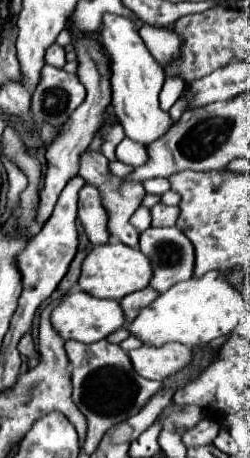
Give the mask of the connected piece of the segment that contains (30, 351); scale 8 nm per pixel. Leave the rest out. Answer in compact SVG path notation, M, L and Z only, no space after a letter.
M28 331L28 334L24 334L24 338L20 340L20 344L18 344L18 352L24 354L26 358L40 358L40 352L36 350L36 346L34 346L34 342L32 342L31 331Z

